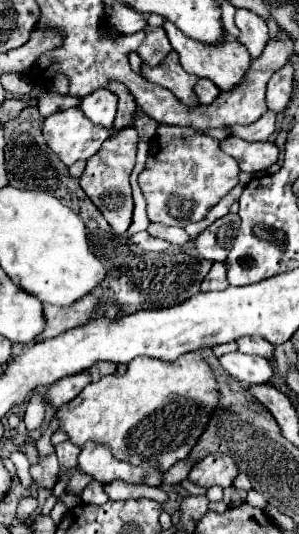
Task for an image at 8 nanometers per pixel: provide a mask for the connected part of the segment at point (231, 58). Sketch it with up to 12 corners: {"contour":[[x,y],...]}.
{"contour":[[164,21],[186,73],[230,91],[244,77],[250,53],[226,35],[202,45]]}

